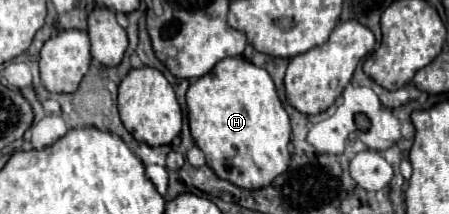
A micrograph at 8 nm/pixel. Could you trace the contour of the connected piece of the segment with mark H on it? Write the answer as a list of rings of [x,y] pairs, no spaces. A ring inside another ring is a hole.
[[[227,57],[219,61],[207,75],[195,79],[187,89],[187,111],[189,129],[195,145],[203,151],[207,165],[215,171],[219,179],[227,179],[243,189],[267,187],[277,175],[281,175],[291,161],[289,155],[289,115],[285,113],[275,83],[269,73],[243,57]]]

